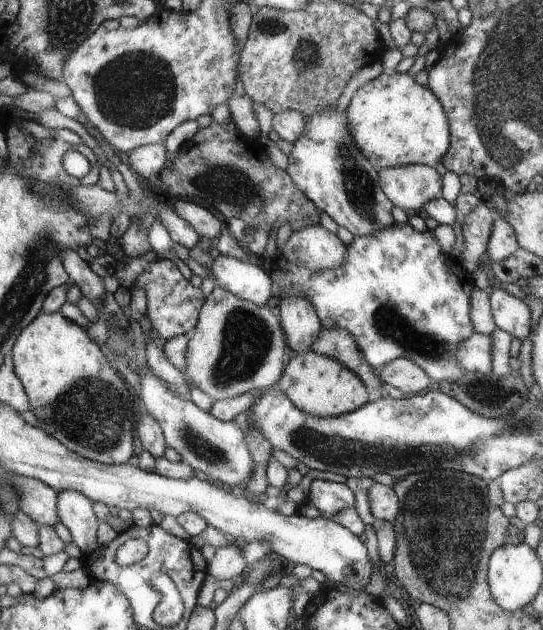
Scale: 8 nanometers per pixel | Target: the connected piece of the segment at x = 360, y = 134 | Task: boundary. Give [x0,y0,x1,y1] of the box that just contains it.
[346,72,450,169]

